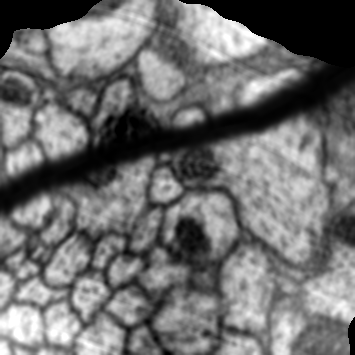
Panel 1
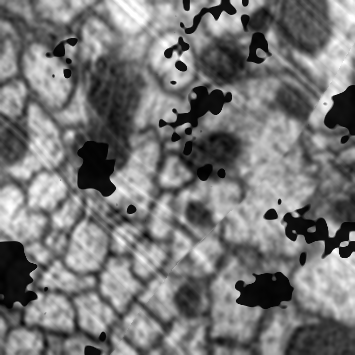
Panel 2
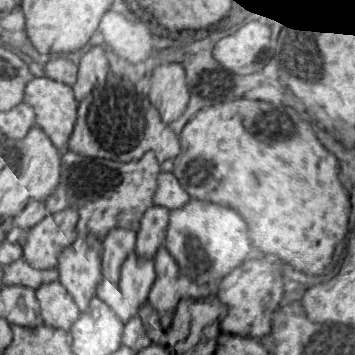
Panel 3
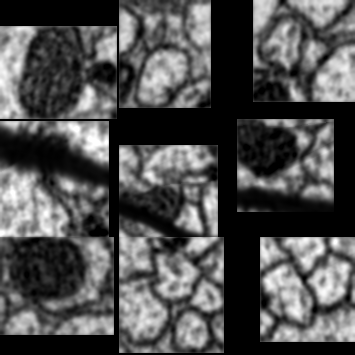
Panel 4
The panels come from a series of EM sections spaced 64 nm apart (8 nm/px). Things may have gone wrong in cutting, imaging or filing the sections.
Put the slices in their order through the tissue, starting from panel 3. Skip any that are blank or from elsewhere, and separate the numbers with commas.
3, 1, 2, 4

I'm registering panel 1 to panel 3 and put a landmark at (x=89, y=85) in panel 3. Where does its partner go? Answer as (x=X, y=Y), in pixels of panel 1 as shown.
(x=107, y=113)

